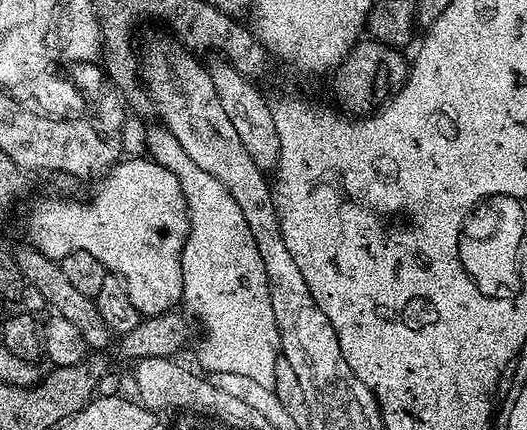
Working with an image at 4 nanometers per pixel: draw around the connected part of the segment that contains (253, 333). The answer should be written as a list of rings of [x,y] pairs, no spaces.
[[[153,124],[146,135],[148,144],[146,153],[153,161],[157,161],[166,171],[178,179],[182,187],[182,195],[188,208],[188,238],[182,251],[182,279],[184,280],[184,296],[182,305],[185,310],[200,324],[204,338],[200,341],[201,370],[209,374],[229,373],[230,375],[246,375],[262,387],[273,387],[276,383],[276,363],[281,360],[280,336],[278,323],[274,323],[274,307],[270,301],[268,276],[265,261],[258,251],[255,240],[248,230],[246,219],[242,215],[242,207],[234,201],[234,195],[214,176],[207,173],[190,159],[190,155],[182,149],[182,143],[174,139],[169,129],[163,124]]]

